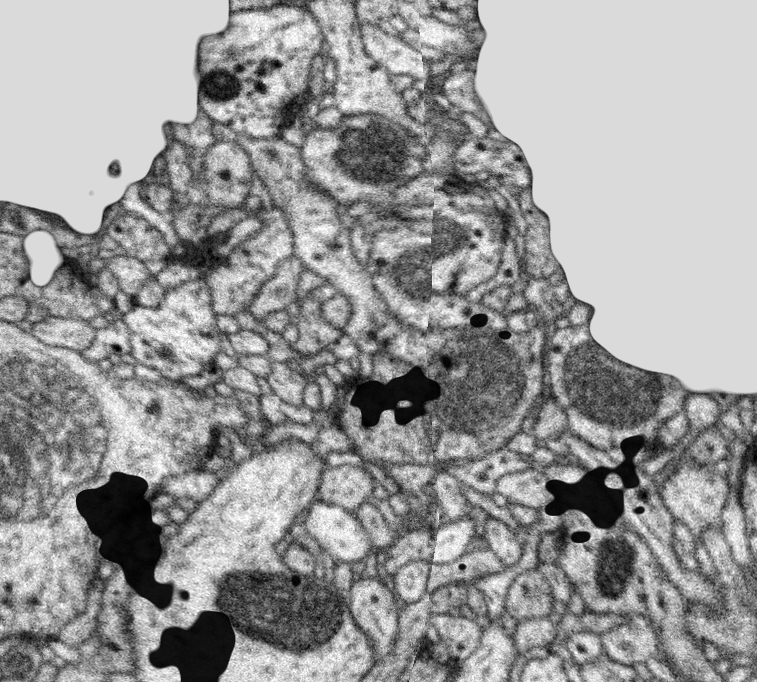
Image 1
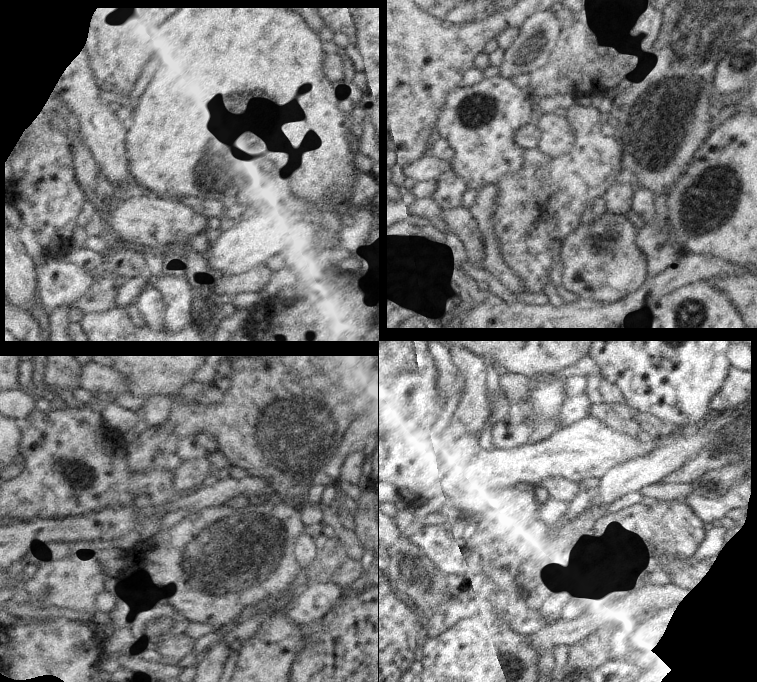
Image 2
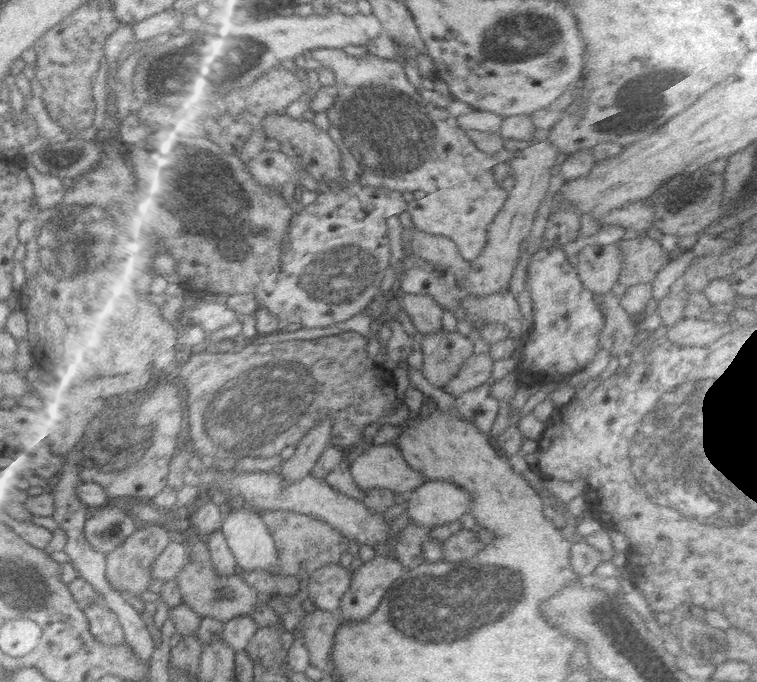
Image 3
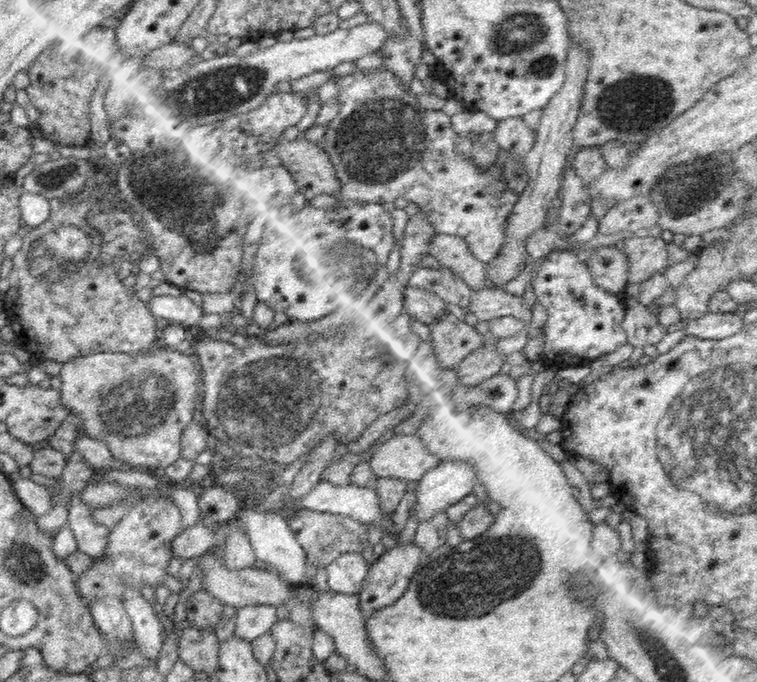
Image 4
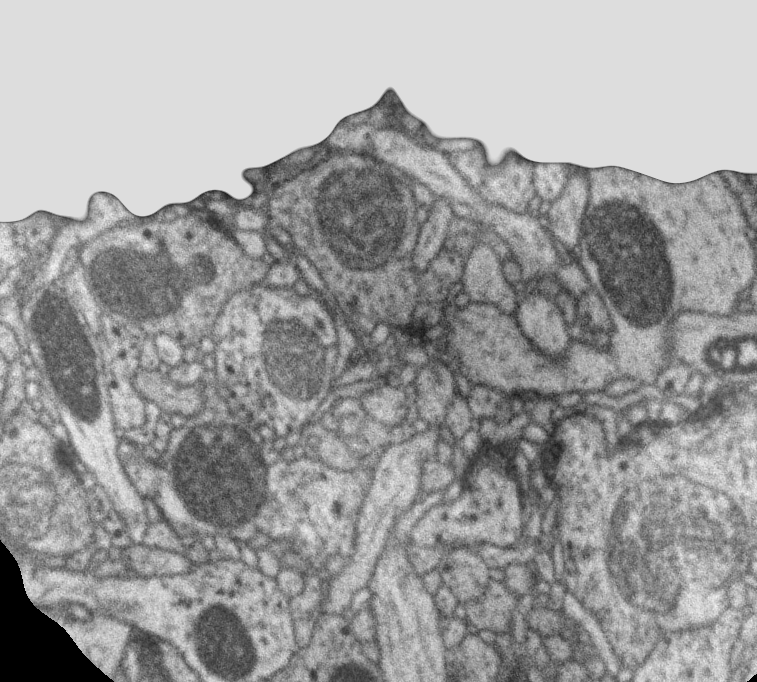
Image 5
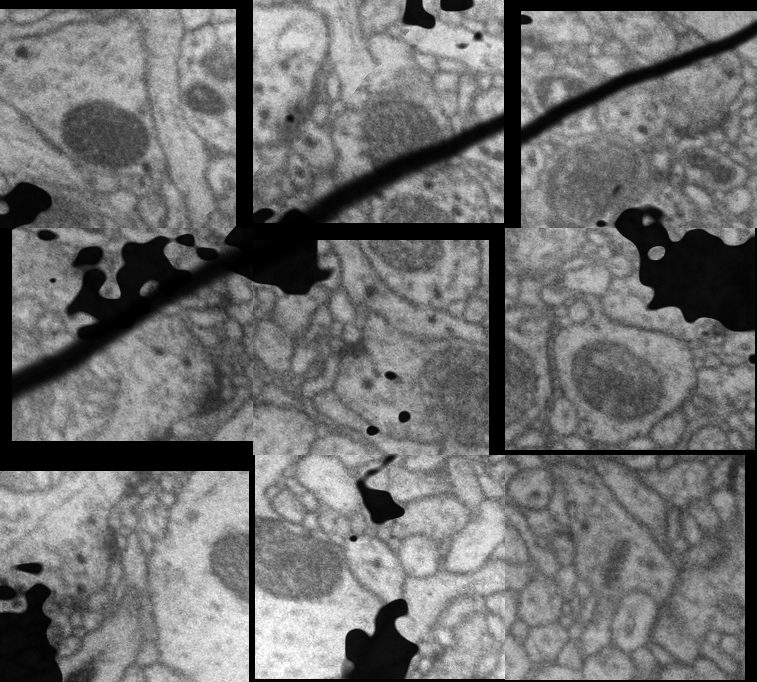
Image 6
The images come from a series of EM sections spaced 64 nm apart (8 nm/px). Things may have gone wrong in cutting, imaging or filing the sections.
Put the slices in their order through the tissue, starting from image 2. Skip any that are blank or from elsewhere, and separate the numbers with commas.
2, 1, 6, 4, 3, 5

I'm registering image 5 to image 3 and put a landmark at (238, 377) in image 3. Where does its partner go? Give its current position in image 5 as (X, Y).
(321, 221)

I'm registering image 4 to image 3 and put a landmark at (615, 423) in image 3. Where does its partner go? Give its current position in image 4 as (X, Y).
(643, 405)

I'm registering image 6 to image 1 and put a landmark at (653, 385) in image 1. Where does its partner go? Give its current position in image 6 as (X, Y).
(657, 383)

